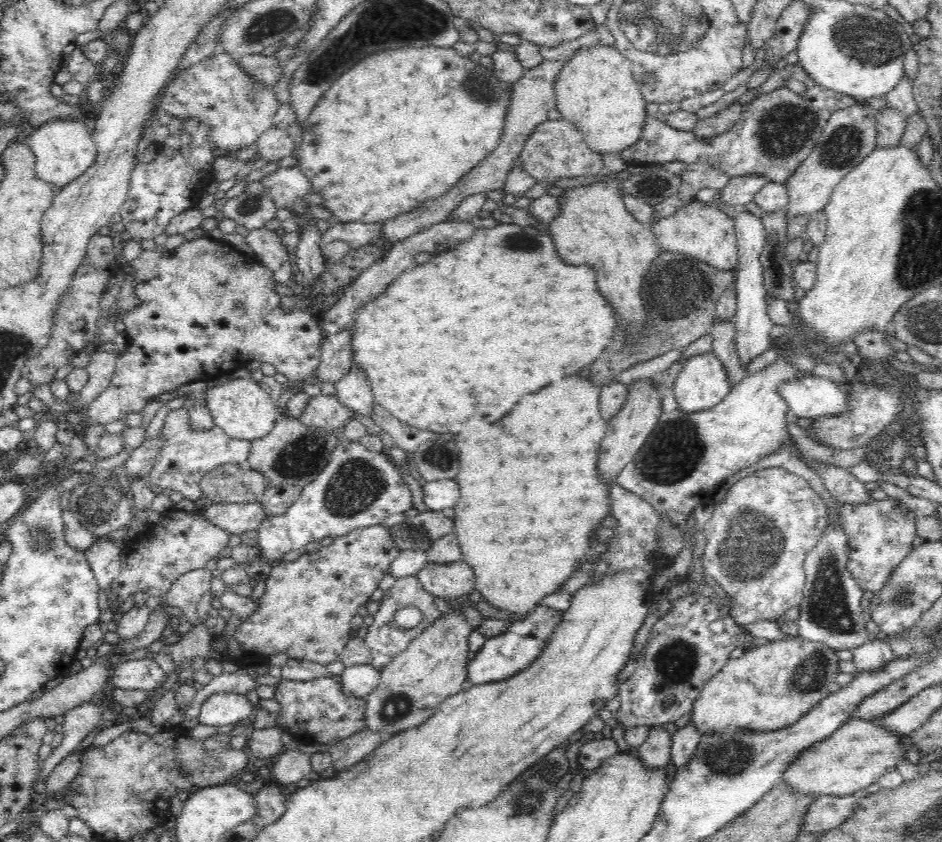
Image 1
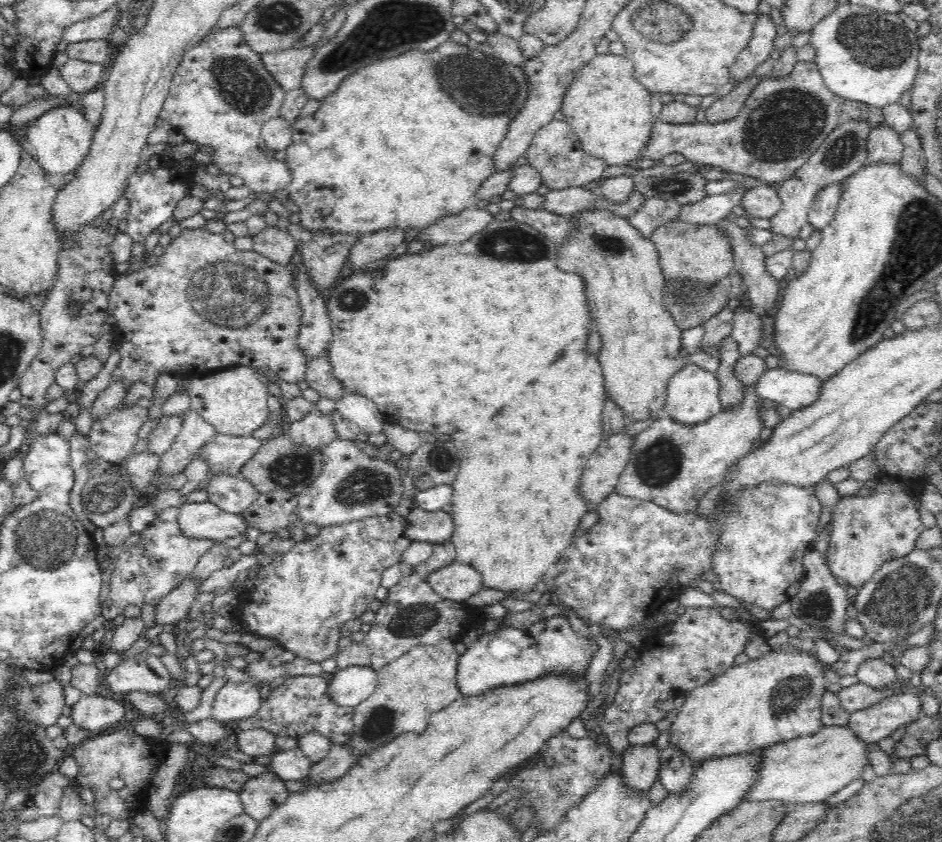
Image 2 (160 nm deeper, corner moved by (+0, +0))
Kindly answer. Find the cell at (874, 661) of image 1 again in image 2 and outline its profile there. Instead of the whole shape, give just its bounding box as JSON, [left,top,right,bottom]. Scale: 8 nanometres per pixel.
[857,658,897,692]

